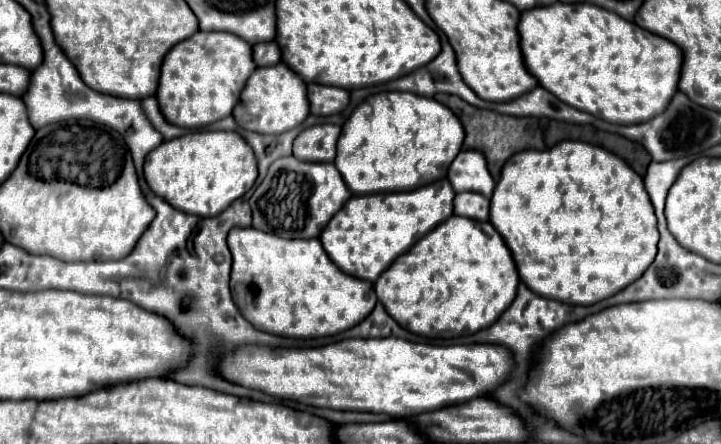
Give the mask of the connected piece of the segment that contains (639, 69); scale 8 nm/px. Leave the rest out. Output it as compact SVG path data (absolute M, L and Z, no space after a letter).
M557 1L553 5L527 9L521 13L519 35L525 65L529 73L537 77L539 85L549 89L563 103L591 113L607 123L635 125L641 121L651 121L651 117L661 113L679 91L683 65L681 49L677 49L677 45L671 41L665 41L665 37L657 37L655 33L649 33L639 25L617 17L617 13L611 13L597 5Z

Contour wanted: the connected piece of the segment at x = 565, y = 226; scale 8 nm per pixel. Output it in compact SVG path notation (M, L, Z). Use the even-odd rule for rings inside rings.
M561 141L561 143L557 143L545 151L529 149L529 151L515 153L503 165L501 179L493 191L489 221L503 235L503 241L509 245L513 259L517 263L517 271L519 271L521 281L525 285L529 285L529 289L533 289L535 293L541 293L541 297L553 297L557 301L567 301L569 305L593 305L597 301L603 301L615 293L619 293L621 289L625 289L625 285L631 285L633 281L637 281L637 277L641 277L641 273L645 273L645 269L653 263L653 257L657 255L657 241L659 241L657 217L653 213L653 205L651 205L651 199L645 191L643 179L631 169L631 165L627 165L615 153L611 153L603 147L591 145L591 143L583 143L583 141Z

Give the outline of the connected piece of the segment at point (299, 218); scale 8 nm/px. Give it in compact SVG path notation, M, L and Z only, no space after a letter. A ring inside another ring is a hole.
M281 157L249 199L253 211L253 227L287 239L319 237L333 213L351 197L341 173L333 163L305 163L295 157Z

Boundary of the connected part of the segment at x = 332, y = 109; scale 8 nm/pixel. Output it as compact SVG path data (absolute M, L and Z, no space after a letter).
M309 83L309 103L311 103L311 113L313 115L333 115L341 113L349 105L349 91L343 87L333 87L333 85L319 85L319 83Z

